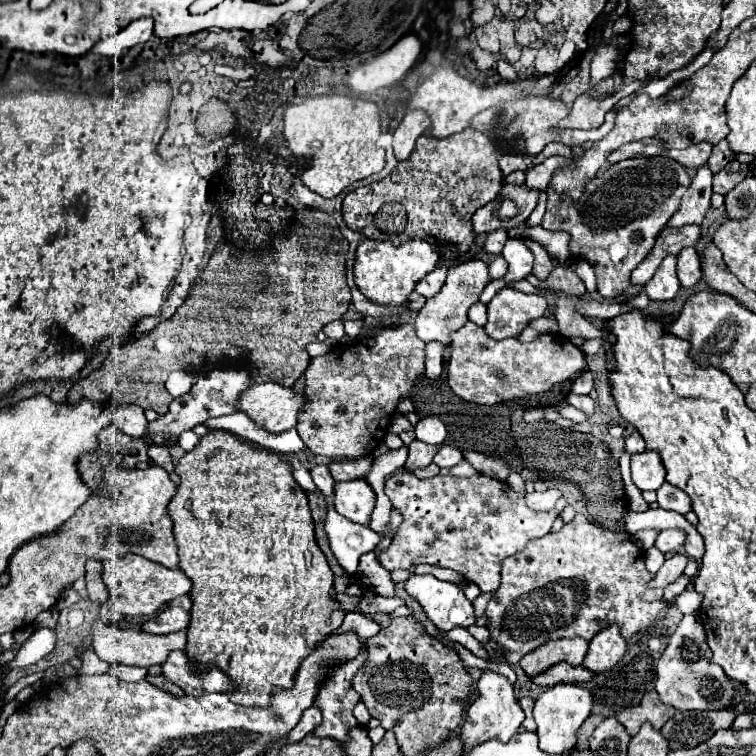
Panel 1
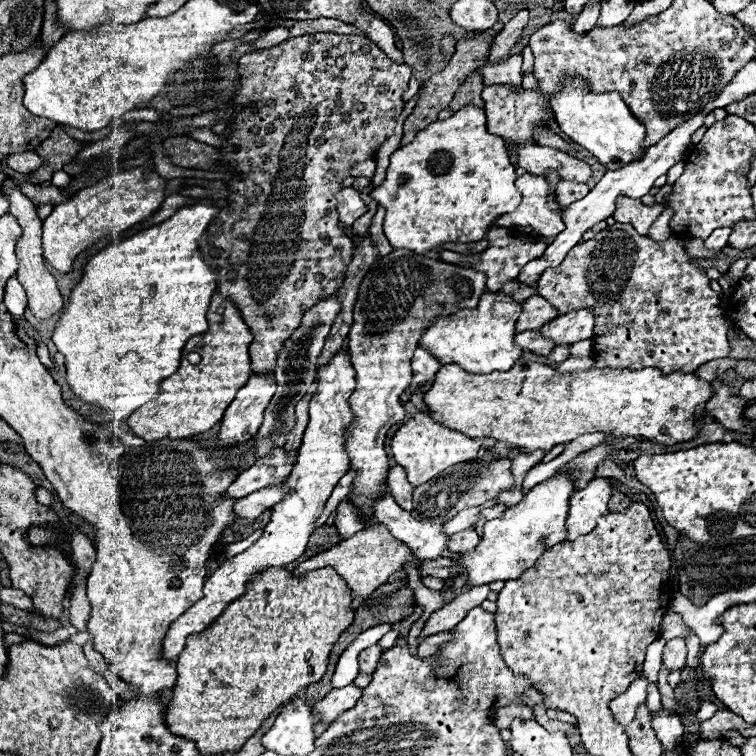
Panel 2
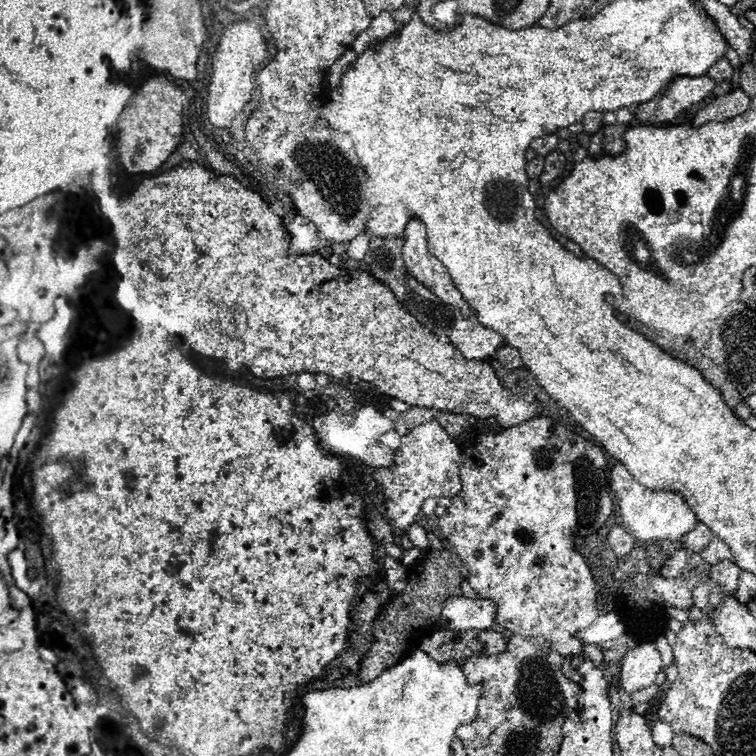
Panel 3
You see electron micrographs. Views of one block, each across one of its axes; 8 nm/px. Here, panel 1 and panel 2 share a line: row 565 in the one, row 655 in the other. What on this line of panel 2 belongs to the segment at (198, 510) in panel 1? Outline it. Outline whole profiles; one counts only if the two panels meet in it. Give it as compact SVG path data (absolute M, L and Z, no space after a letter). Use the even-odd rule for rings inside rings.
M266 568L252 576L246 592L230 602L208 628L188 636L186 648L178 658L178 680L166 714L170 732L194 740L204 754L240 750L272 710L324 676L332 644L354 620L350 602L350 588L332 568L312 570L302 576L294 576L286 568Z

